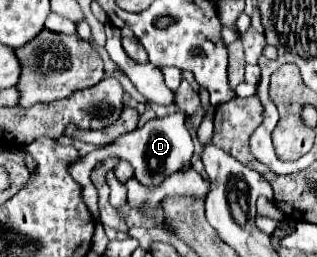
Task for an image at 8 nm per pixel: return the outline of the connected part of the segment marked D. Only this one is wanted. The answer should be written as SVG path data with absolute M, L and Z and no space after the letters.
M171 113L165 117L155 117L149 119L143 127L137 127L121 137L117 137L111 147L101 147L85 157L81 157L75 165L71 165L71 175L85 187L85 197L87 203L91 205L91 213L97 215L97 189L91 185L89 173L97 165L97 161L105 161L109 157L117 155L117 159L127 161L133 167L135 179L145 185L145 187L157 187L161 185L169 175L173 173L183 173L191 169L191 157L193 157L193 139L189 129L185 127L185 113Z

